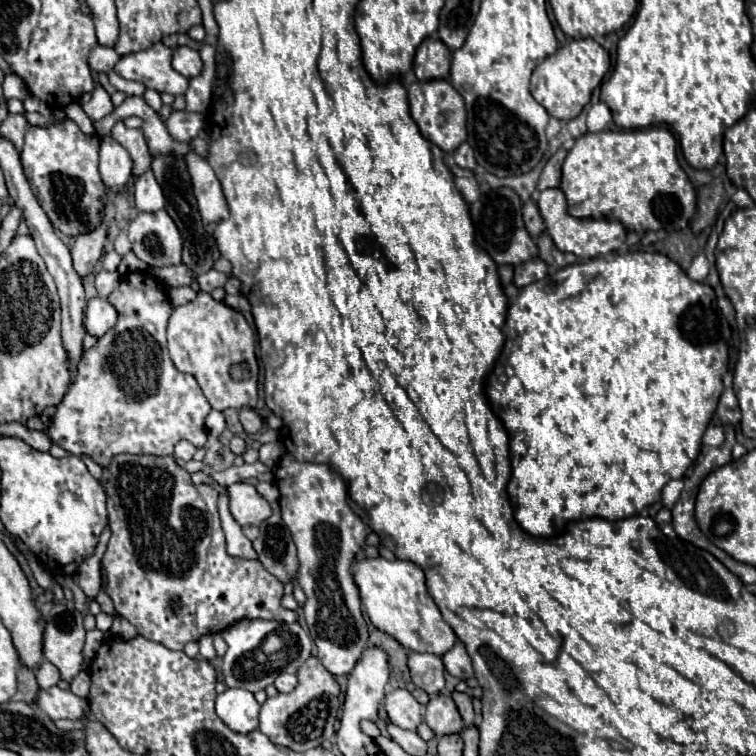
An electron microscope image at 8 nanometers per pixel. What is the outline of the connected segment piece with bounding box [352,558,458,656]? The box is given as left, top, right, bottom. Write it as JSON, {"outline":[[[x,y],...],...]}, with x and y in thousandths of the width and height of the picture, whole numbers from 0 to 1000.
{"outline":[[[481,738],[471,743],[466,754],[479,799],[492,825],[505,836],[548,862],[569,862],[577,868],[590,865],[590,860],[603,852],[606,841],[590,828],[585,812],[579,812],[579,802],[574,802],[574,791],[569,791],[569,783],[563,780],[563,762],[556,749],[537,741],[516,743],[508,738]]]}

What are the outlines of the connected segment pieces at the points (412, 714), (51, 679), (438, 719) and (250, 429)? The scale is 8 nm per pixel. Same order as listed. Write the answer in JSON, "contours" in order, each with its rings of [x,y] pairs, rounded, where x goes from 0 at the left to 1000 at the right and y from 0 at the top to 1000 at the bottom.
{"contours":[[[[526,910],[511,918],[508,937],[513,942],[513,950],[529,963],[550,966],[550,960],[558,955],[558,934],[537,910]]],[[[58,873],[58,876],[53,878],[53,884],[48,886],[48,899],[50,899],[50,907],[53,907],[53,910],[74,907],[77,899],[79,899],[79,886],[77,886],[69,876]]],[[[579,918],[571,921],[569,929],[563,931],[563,944],[561,955],[571,963],[577,974],[590,974],[590,971],[606,971],[614,963],[611,947],[606,944],[606,937],[593,918]]],[[[317,540],[317,558],[328,574],[339,574],[347,566],[347,553],[333,540]]]]}

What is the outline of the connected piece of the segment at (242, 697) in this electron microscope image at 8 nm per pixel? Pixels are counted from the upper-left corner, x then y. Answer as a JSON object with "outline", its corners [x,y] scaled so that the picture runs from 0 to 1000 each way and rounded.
{"outline":[[[299,910],[299,915],[286,923],[288,950],[315,971],[331,971],[341,963],[344,931],[336,918],[320,910]]]}

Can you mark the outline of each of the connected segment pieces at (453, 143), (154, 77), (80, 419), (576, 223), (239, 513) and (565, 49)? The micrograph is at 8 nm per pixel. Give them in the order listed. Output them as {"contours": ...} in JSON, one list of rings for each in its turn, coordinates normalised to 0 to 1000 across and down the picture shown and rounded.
{"contours":[[[[593,106],[548,108],[540,116],[540,135],[548,161],[553,164],[561,183],[577,190],[585,201],[601,201],[611,188],[616,188],[616,143],[611,127],[598,116]]],[[[214,56],[188,66],[188,69],[177,69],[169,74],[161,74],[156,87],[151,87],[151,95],[167,106],[177,106],[177,108],[188,108],[193,116],[204,116],[206,122],[225,122],[225,124],[243,124],[249,119],[249,106],[235,98],[228,90],[228,71],[230,63],[217,61]]],[[[175,360],[161,368],[159,378],[143,392],[143,399],[153,407],[156,426],[148,437],[130,447],[119,463],[111,466],[103,481],[101,503],[69,550],[63,577],[87,598],[101,603],[114,601],[132,616],[140,616],[148,603],[164,598],[225,603],[235,582],[249,582],[257,590],[270,590],[275,577],[270,553],[280,537],[270,526],[259,500],[254,495],[241,495],[230,479],[225,479],[225,468],[220,463],[220,431],[228,415],[228,402],[222,389],[198,360]]],[[[725,249],[725,251],[717,251],[712,257],[712,278],[720,288],[720,296],[722,296],[722,304],[725,310],[730,312],[735,328],[741,333],[757,333],[762,336],[765,341],[770,344],[778,344],[778,341],[786,341],[786,339],[799,339],[804,333],[812,333],[815,328],[823,325],[825,315],[828,315],[828,304],[820,294],[802,294],[802,291],[767,291],[767,288],[759,288],[749,280],[749,259],[741,249]]],[[[312,638],[302,643],[302,653],[304,653],[304,677],[317,696],[325,693],[341,696],[360,680],[357,667],[349,661],[347,653],[341,653],[339,643],[331,638]]],[[[783,50],[757,53],[706,90],[701,122],[728,153],[738,159],[757,159],[780,135],[783,119],[794,114],[804,90],[808,90],[807,74],[794,58],[788,58]]]]}

